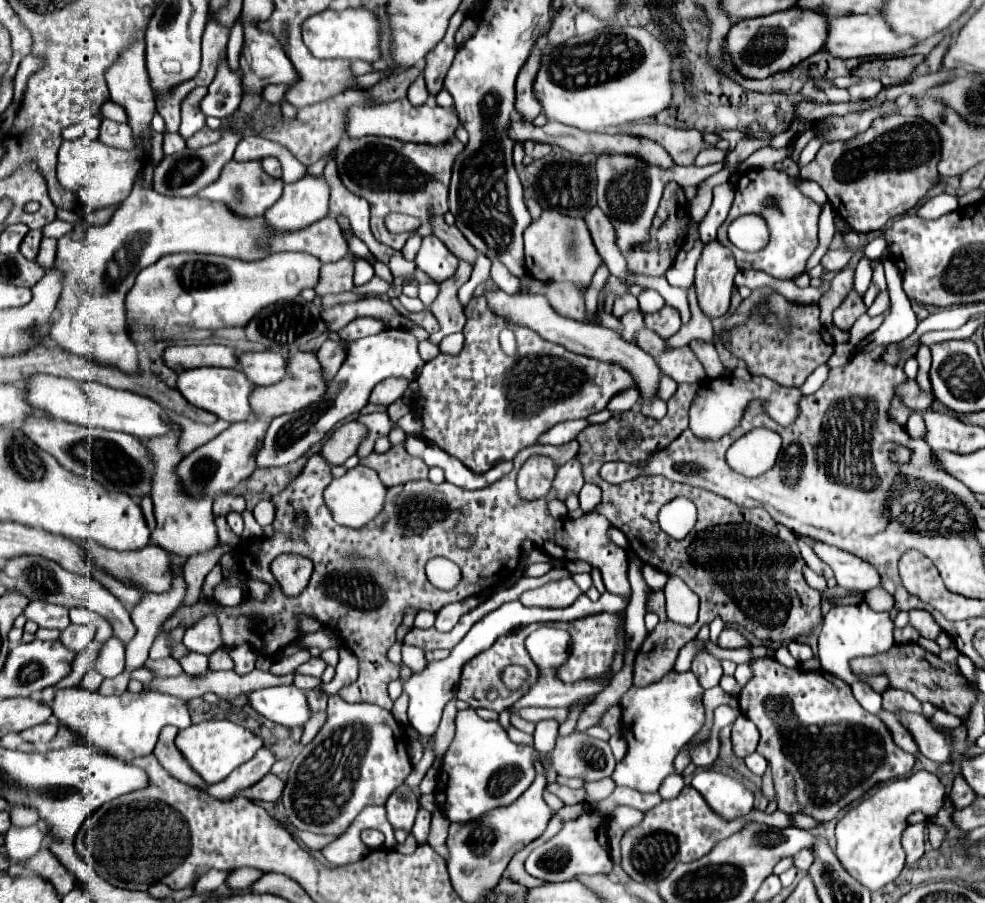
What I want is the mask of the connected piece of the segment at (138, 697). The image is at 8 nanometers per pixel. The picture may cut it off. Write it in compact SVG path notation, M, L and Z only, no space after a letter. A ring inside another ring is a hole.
M64 688L56 692L52 710L58 722L70 728L72 732L80 734L88 746L112 758L120 758L124 762L150 754L156 746L162 726L174 724L180 730L190 726L190 714L186 710L186 702L168 694L154 694L154 692L146 694L124 692L122 696L102 696L102 694L82 692L82 688Z

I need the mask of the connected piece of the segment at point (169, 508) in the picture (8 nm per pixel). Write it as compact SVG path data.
M174 424L168 434L154 436L144 442L146 450L150 452L150 462L154 466L154 480L152 480L152 500L154 500L154 514L156 514L156 530L152 532L150 540L152 544L174 552L174 554L184 554L184 556L194 556L198 552L212 550L218 544L216 536L216 526L214 526L214 514L212 514L212 500L202 496L202 498L192 498L182 490L182 484L176 474L176 466L184 458L180 452L180 434L182 426Z

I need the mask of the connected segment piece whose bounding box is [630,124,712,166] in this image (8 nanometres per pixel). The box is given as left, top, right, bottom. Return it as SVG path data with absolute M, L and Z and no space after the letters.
M632 124L632 134L636 136L650 136L654 142L662 144L672 160L680 166L690 166L700 150L712 148L702 140L702 134L698 130L678 130L662 124Z

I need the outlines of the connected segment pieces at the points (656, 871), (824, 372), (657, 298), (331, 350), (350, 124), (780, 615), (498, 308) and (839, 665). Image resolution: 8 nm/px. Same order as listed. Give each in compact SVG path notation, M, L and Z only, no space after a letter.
M686 786L676 798L662 800L658 806L646 810L642 822L626 830L626 834L620 840L622 868L636 882L656 884L658 880L662 880L662 876L668 876L678 862L698 860L698 858L706 856L718 840L732 836L748 820L758 820L758 822L778 826L778 828L794 826L792 814L786 814L780 810L776 810L772 816L766 812L760 812L760 810L752 810L746 818L726 822L710 810L710 806L702 798L702 794L698 794L698 790L694 790L692 786Z
M824 364L824 366L818 366L818 368L808 376L808 380L800 386L800 390L804 392L804 396L806 396L806 394L816 392L816 390L824 384L824 380L828 378L828 370L830 370L830 368Z
M656 290L644 291L644 294L638 296L638 302L640 302L640 308L642 308L644 312L658 312L660 308L666 306L664 298L662 298Z
M326 340L322 344L322 348L316 352L316 358L322 364L324 378L334 378L338 368L340 368L340 364L342 364L342 360L346 358L346 350L338 342Z
M396 100L394 104L378 104L378 106L352 106L348 112L346 134L350 138L362 136L386 136L398 138L402 142L426 142L426 144L444 144L454 138L460 120L456 112L440 106L412 106L408 100Z
M640 476L630 482L610 484L610 492L602 492L602 502L600 502L600 512L602 512L602 508L614 508L614 516L606 516L606 518L610 520L612 526L616 526L618 530L622 530L626 534L626 538L632 542L632 548L646 564L652 564L654 568L662 570L664 574L680 576L690 588L696 588L696 594L700 596L698 622L692 626L684 626L684 624L670 624L670 618L666 616L666 608L664 608L664 592L650 594L648 610L656 612L660 622L646 636L640 652L636 654L634 686L648 686L652 682L658 682L662 676L666 676L676 662L678 650L698 634L702 624L710 624L716 614L722 616L722 620L726 624L736 622L738 626L742 626L744 630L748 630L750 634L754 634L756 638L766 640L766 642L784 642L784 640L792 640L798 636L806 636L814 630L814 626L820 624L820 620L822 620L820 592L810 588L808 582L804 580L806 562L800 556L800 550L796 544L796 534L792 530L774 522L764 508L752 508L752 510L738 508L728 498L722 498L722 496L712 494L702 488L688 486L686 496L690 496L690 500L696 504L700 522L684 540L672 540L660 530L658 520L656 520L658 510L662 508L662 504L668 502L668 494L684 494L684 484L670 482L664 476Z
M496 290L496 292L488 292L486 300L498 316L504 316L514 324L534 328L544 340L562 344L562 346L566 346L566 348L570 348L572 352L578 352L578 354L586 354L590 358L622 366L626 372L630 372L634 376L636 384L640 386L640 392L642 392L640 412L644 416L650 416L650 418L664 418L666 416L666 402L656 396L658 382L660 382L660 376L662 376L662 370L660 370L658 362L650 354L646 354L642 348L638 348L636 344L632 344L632 342L624 340L622 336L618 336L618 332L614 332L610 328L604 328L604 326L576 322L572 318L560 316L560 314L556 314L556 310L548 304L548 300L544 296L528 296L528 294L508 296L506 292Z
M866 602L854 606L832 606L830 612L824 616L822 632L818 636L818 658L826 672L844 680L846 684L860 682L860 678L852 672L850 660L858 656L874 656L886 652L894 646L894 620L890 612L876 612Z

